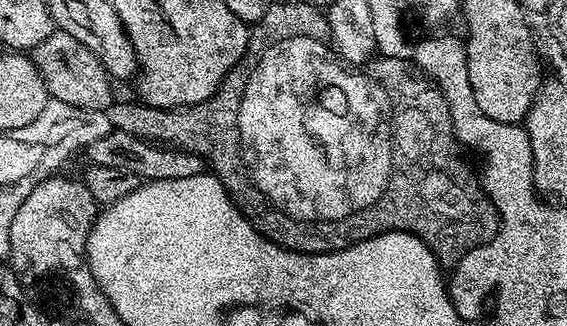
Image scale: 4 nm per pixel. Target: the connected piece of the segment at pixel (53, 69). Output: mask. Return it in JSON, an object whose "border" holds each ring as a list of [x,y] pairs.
{"border":[[[54,31],[47,35],[47,39],[43,39],[43,43],[31,50],[31,56],[39,75],[43,75],[43,83],[52,100],[71,103],[71,107],[90,111],[107,110],[115,101],[112,89],[114,86],[111,84],[108,71],[101,66],[99,59],[90,49],[79,43],[79,39]]]}

